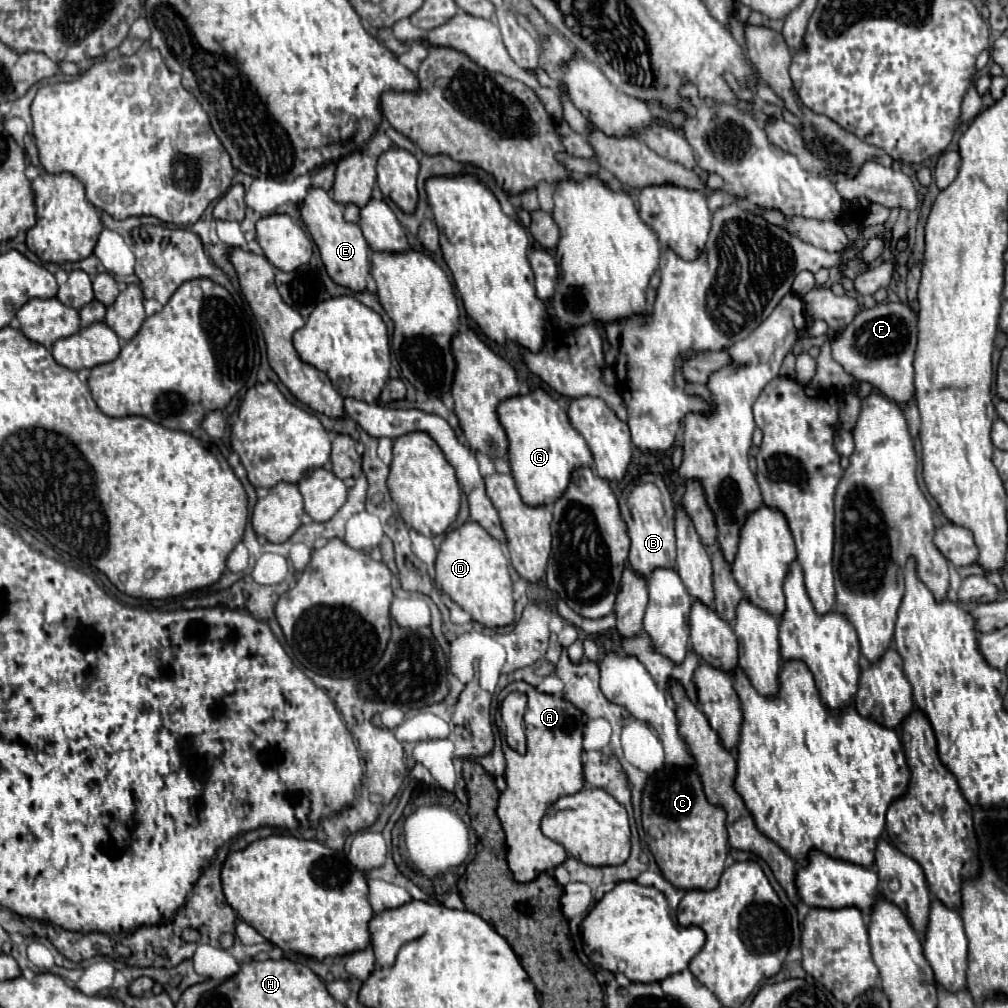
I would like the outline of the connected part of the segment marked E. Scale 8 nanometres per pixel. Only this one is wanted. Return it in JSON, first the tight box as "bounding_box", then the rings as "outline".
{"bounding_box":[297,187,371,291],"outline":[[[309,187],[307,197],[297,205],[299,215],[307,227],[307,231],[311,233],[313,241],[319,247],[321,259],[327,267],[329,277],[337,283],[343,285],[347,289],[353,291],[365,291],[367,289],[367,275],[371,271],[371,259],[369,259],[369,247],[367,241],[359,229],[357,223],[347,223],[343,219],[343,205],[333,201],[329,197],[329,193],[321,187]]]}

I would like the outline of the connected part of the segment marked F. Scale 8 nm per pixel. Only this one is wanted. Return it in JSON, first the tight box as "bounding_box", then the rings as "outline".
{"bounding_box":[831,303,917,403],"outline":[[[877,303],[871,309],[863,309],[855,319],[837,333],[831,341],[833,359],[855,379],[871,383],[877,391],[897,403],[905,403],[913,397],[913,353],[917,343],[917,315],[903,303]]]}

